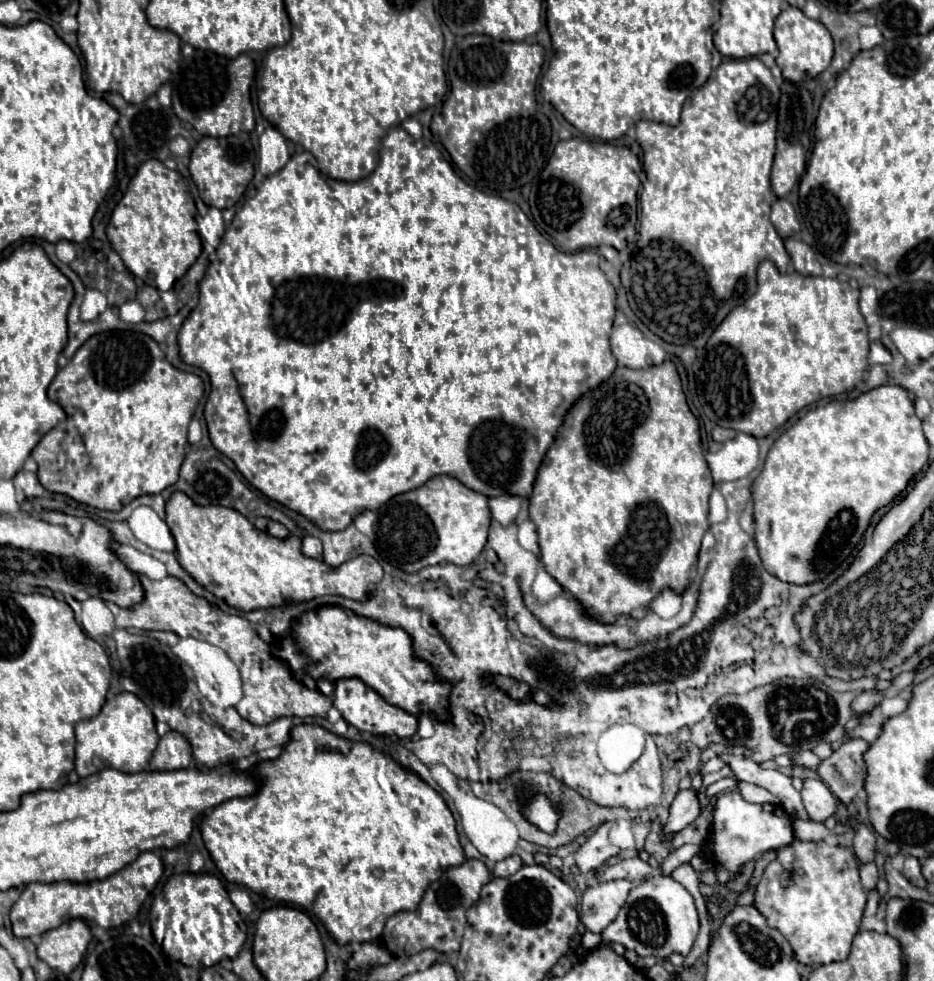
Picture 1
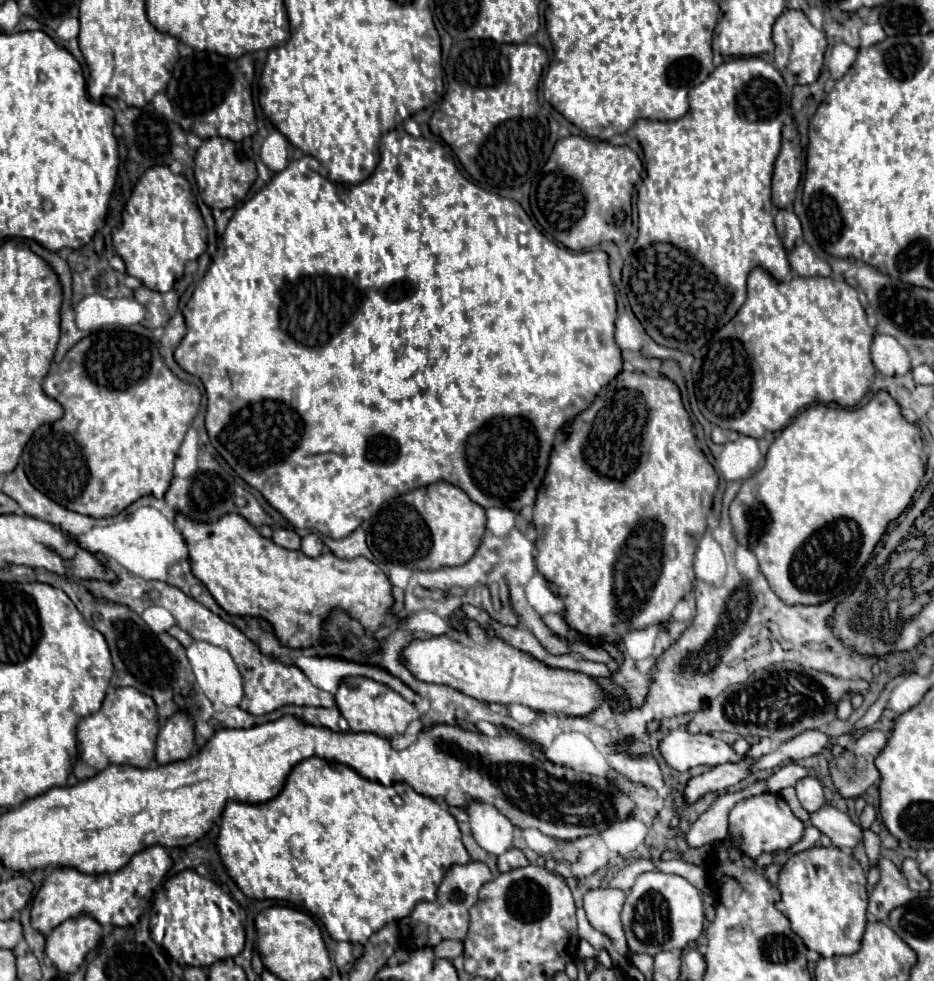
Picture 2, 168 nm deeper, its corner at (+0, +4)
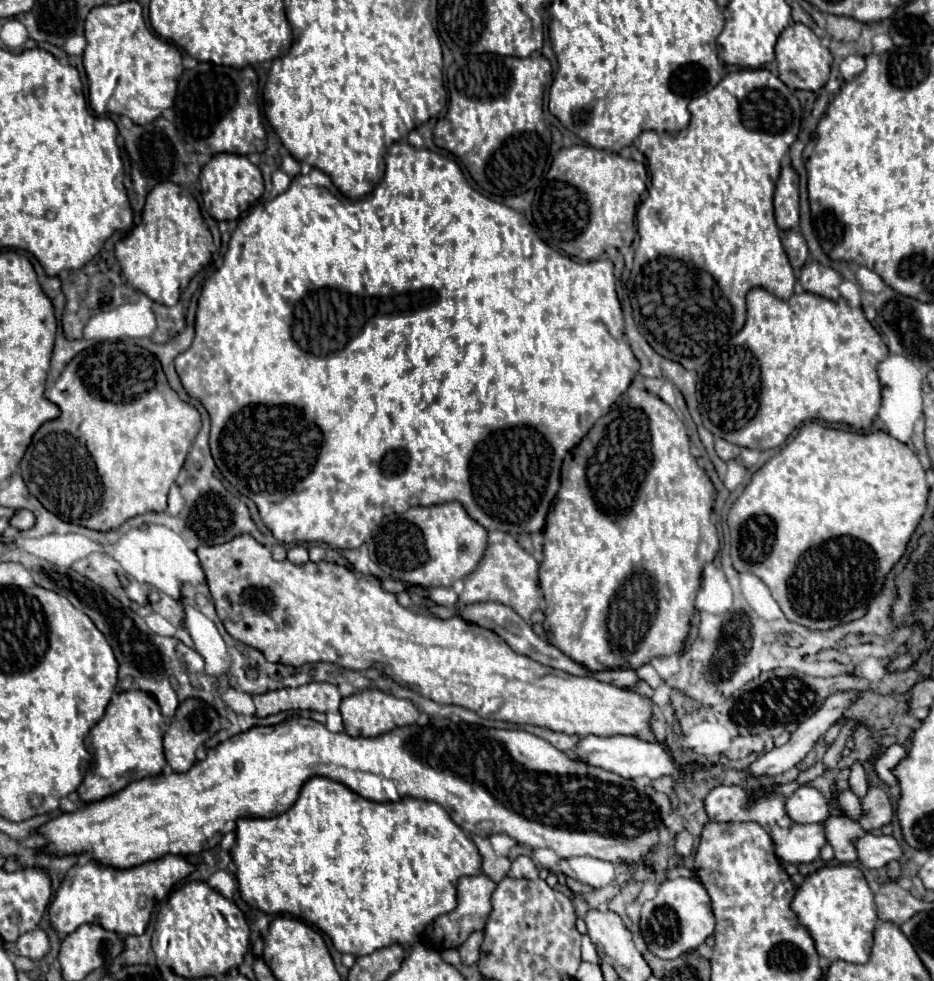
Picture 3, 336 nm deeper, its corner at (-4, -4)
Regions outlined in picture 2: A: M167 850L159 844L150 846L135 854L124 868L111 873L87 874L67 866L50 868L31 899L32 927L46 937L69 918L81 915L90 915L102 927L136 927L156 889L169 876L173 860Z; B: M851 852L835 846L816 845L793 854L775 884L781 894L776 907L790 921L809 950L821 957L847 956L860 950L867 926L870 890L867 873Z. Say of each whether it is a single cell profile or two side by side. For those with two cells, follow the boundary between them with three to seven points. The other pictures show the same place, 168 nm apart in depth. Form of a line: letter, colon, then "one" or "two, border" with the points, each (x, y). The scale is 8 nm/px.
A: one
B: one

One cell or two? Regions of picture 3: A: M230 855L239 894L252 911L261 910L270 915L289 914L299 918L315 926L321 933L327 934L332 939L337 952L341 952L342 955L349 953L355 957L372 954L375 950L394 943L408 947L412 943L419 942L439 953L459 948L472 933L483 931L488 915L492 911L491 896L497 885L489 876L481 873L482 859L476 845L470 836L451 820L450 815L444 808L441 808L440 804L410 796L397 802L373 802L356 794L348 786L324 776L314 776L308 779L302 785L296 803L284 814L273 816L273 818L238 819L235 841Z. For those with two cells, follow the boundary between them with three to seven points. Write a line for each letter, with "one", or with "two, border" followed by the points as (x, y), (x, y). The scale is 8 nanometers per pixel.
A: two, border (480, 873), (463, 875), (457, 881), (456, 905), (430, 921), (418, 937), (418, 941)

